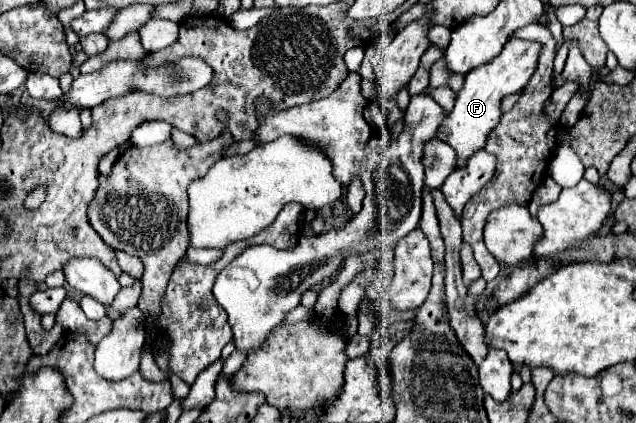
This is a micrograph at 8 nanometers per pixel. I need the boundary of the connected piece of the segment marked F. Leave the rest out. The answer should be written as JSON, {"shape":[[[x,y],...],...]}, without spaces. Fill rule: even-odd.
{"shape":[[[512,36],[500,56],[492,58],[488,64],[482,64],[480,68],[474,68],[472,72],[466,74],[466,82],[464,88],[458,92],[456,96],[456,104],[452,108],[452,112],[448,114],[448,118],[444,120],[444,124],[440,126],[438,138],[448,142],[456,154],[458,154],[458,166],[464,166],[466,160],[480,148],[484,148],[484,142],[488,138],[488,134],[494,130],[494,126],[500,120],[500,100],[506,94],[514,94],[522,88],[526,88],[530,76],[536,70],[536,60],[540,54],[540,44],[530,42],[530,40],[520,40],[516,36]]]}

